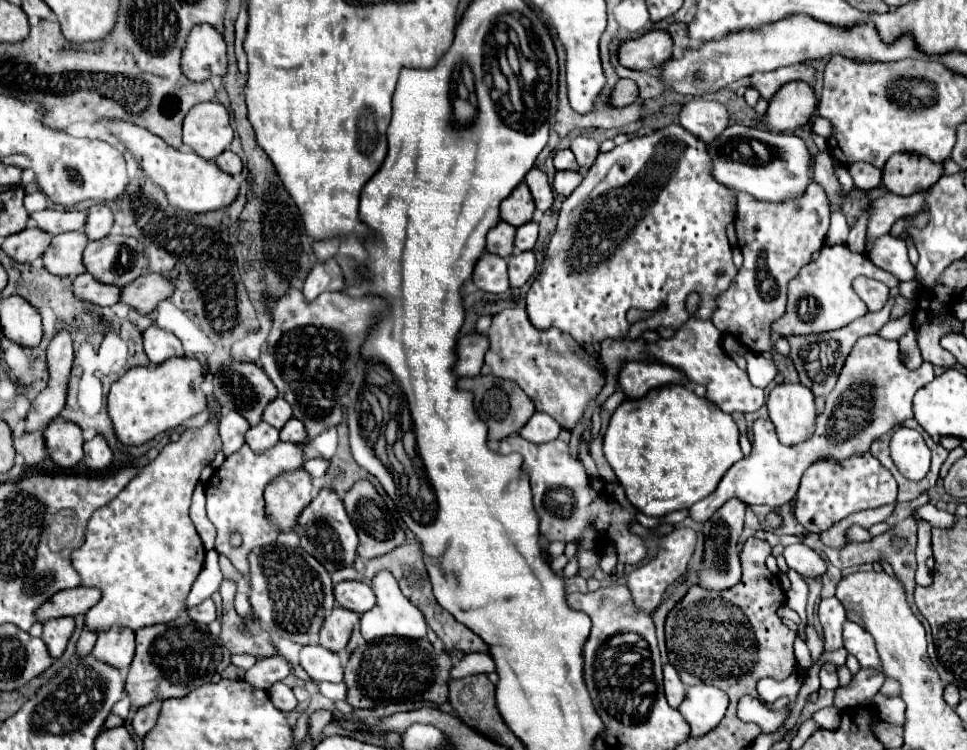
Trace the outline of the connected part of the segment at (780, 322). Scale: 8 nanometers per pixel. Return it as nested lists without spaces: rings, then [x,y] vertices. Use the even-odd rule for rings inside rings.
[[[824,245],[820,249],[820,257],[812,261],[810,265],[802,267],[798,277],[788,283],[788,303],[786,303],[786,313],[776,319],[770,329],[780,333],[780,335],[806,335],[806,333],[824,333],[832,329],[840,329],[854,319],[862,317],[868,309],[862,303],[862,299],[854,293],[852,289],[852,279],[864,275],[864,277],[874,277],[878,281],[898,281],[892,273],[874,267],[870,261],[866,261],[864,255],[850,253],[846,245]],[[810,299],[814,299],[816,305],[810,305]]]

